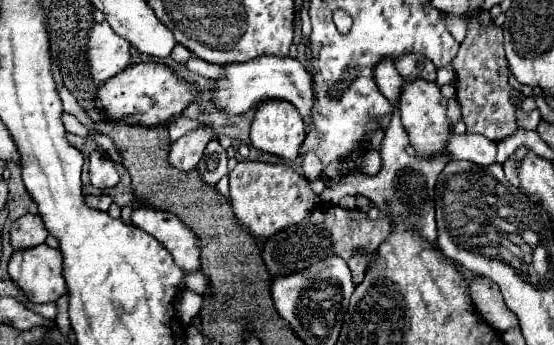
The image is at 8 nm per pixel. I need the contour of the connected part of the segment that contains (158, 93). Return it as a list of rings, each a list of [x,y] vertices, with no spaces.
[[[155,62],[147,64],[131,64],[123,72],[115,74],[111,80],[105,80],[97,88],[97,108],[103,110],[109,120],[125,122],[125,124],[145,124],[145,126],[159,126],[183,112],[199,94],[195,92],[193,84],[183,82],[177,74]]]

